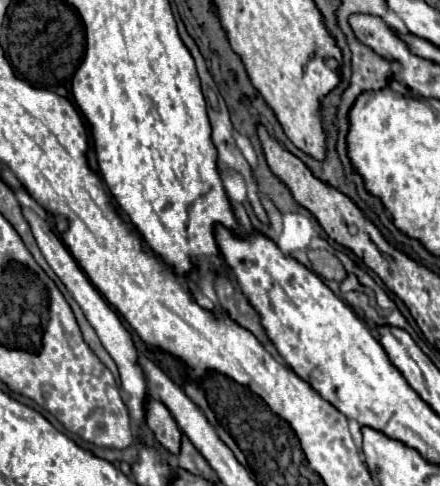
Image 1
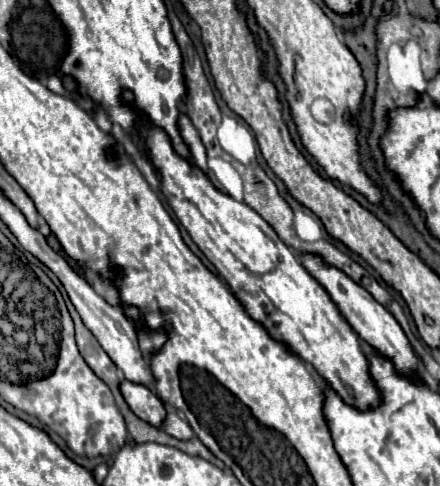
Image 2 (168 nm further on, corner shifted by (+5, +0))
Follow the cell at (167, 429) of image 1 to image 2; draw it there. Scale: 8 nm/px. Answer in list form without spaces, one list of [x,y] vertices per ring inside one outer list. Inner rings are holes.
[[[122,380],[120,382],[120,392],[126,400],[126,404],[130,406],[130,410],[150,422],[152,426],[160,426],[164,416],[166,416],[166,410],[164,410],[164,404],[160,402],[160,398],[146,386],[142,384],[132,384],[130,380]]]

